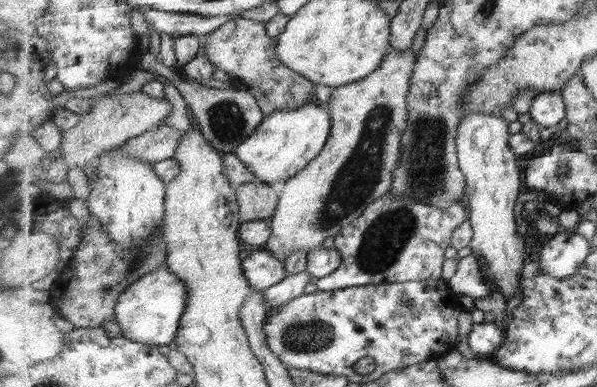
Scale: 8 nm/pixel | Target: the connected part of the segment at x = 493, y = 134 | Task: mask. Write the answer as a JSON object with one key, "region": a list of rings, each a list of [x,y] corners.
{"region":[[[469,111],[461,119],[457,131],[459,165],[469,186],[465,202],[470,210],[468,220],[473,228],[473,237],[468,246],[474,255],[483,257],[492,287],[496,287],[495,292],[502,293],[506,301],[517,293],[524,295],[522,281],[526,257],[526,241],[516,231],[517,201],[524,183],[520,183],[522,169],[518,167],[518,155],[509,142],[508,123],[498,114]]]}

